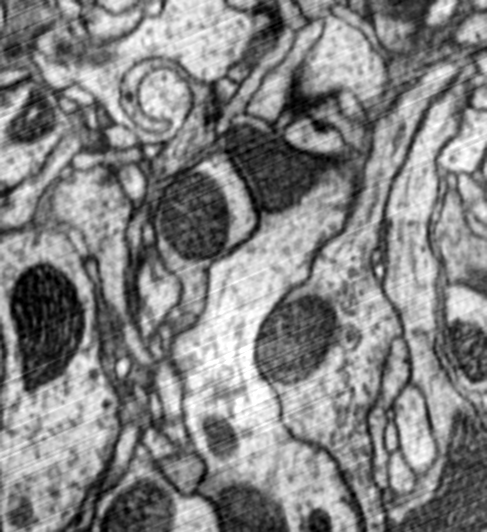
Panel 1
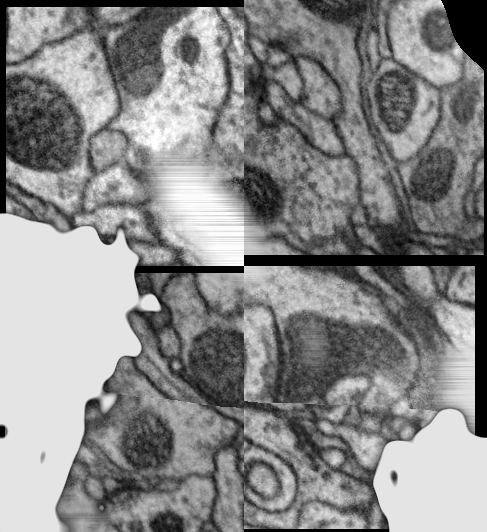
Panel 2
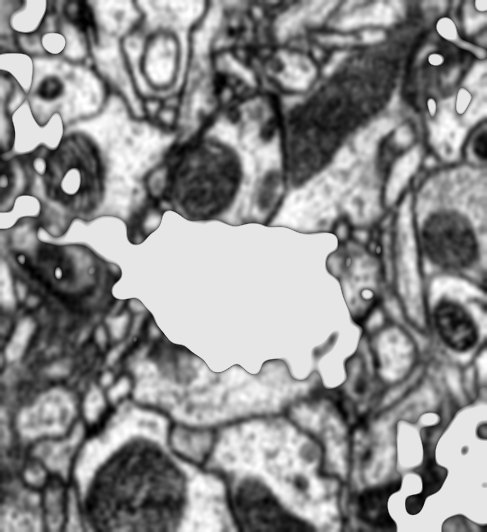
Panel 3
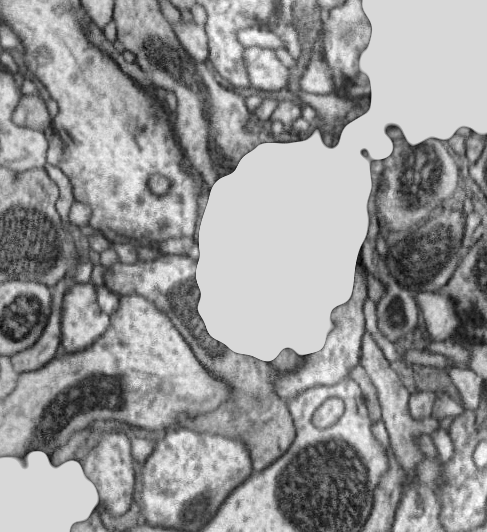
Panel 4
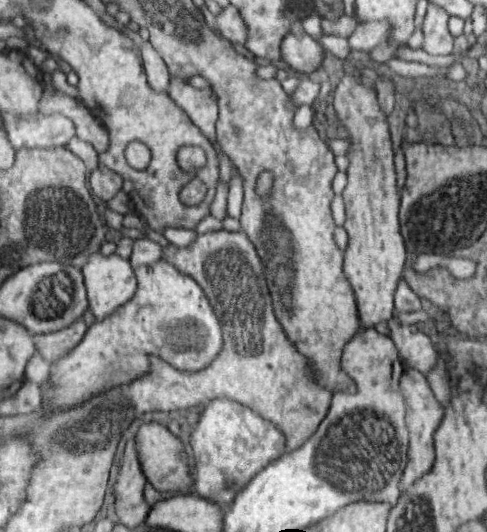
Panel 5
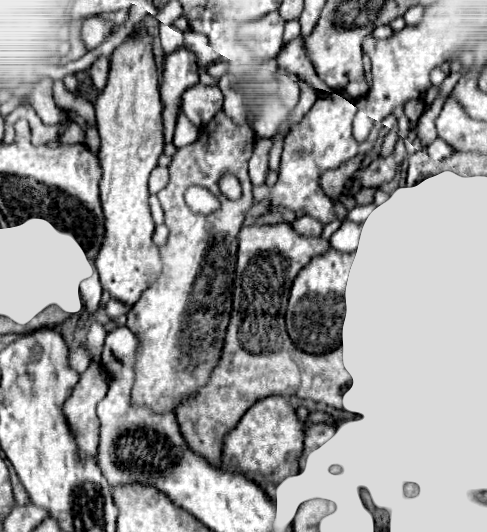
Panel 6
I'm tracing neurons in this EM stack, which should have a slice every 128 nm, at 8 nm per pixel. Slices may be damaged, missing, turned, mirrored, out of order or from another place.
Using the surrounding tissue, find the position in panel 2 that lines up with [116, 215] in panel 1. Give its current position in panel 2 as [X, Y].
[188, 413]

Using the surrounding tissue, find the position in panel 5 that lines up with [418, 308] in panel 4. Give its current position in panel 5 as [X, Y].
[449, 267]

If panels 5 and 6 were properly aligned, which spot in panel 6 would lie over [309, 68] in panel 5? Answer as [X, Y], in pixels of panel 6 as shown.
[181, 65]

